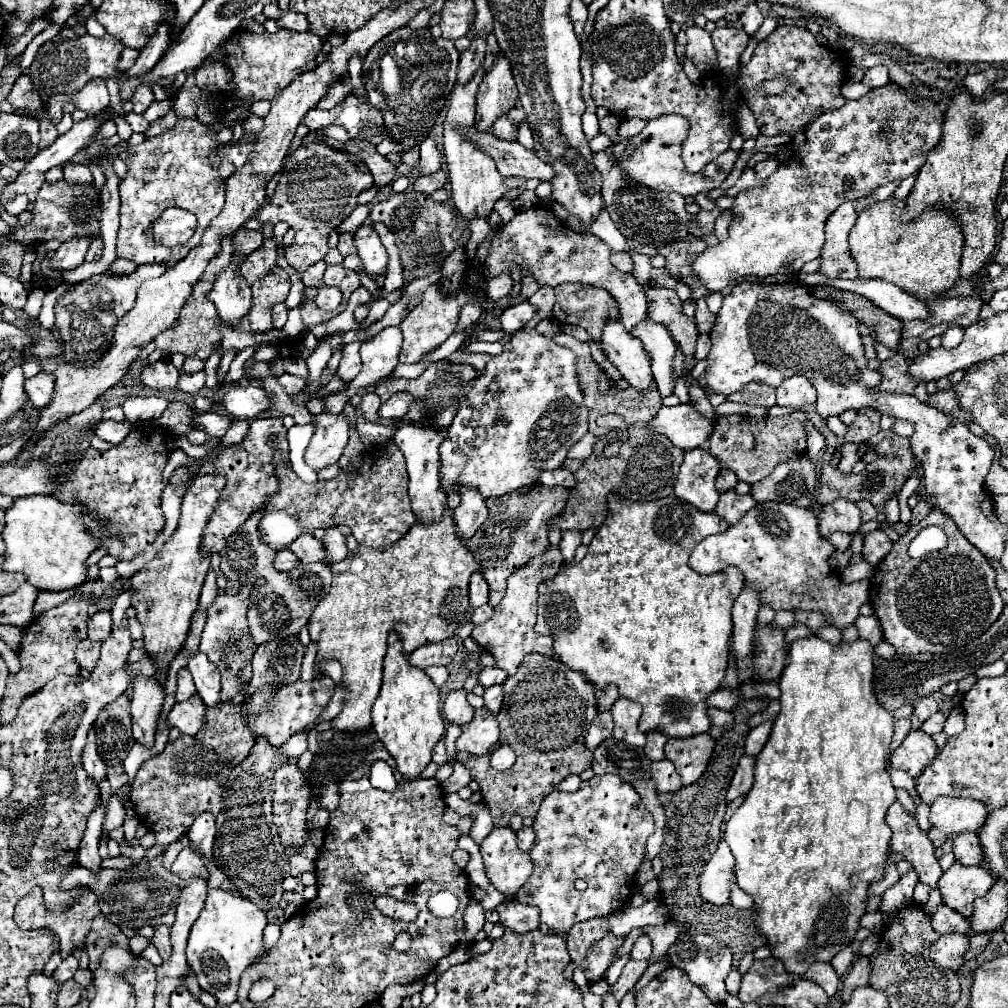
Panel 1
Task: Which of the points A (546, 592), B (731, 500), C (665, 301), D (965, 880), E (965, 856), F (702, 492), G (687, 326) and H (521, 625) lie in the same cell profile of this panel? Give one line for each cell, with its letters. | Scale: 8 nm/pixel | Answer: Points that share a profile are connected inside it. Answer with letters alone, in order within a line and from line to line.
A
B
C G
D
E
F
H

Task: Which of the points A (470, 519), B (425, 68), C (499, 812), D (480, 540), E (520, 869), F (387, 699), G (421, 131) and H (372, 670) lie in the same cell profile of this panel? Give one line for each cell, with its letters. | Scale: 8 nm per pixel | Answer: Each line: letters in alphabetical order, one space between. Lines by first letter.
A
B G
C
D
E
F
H

